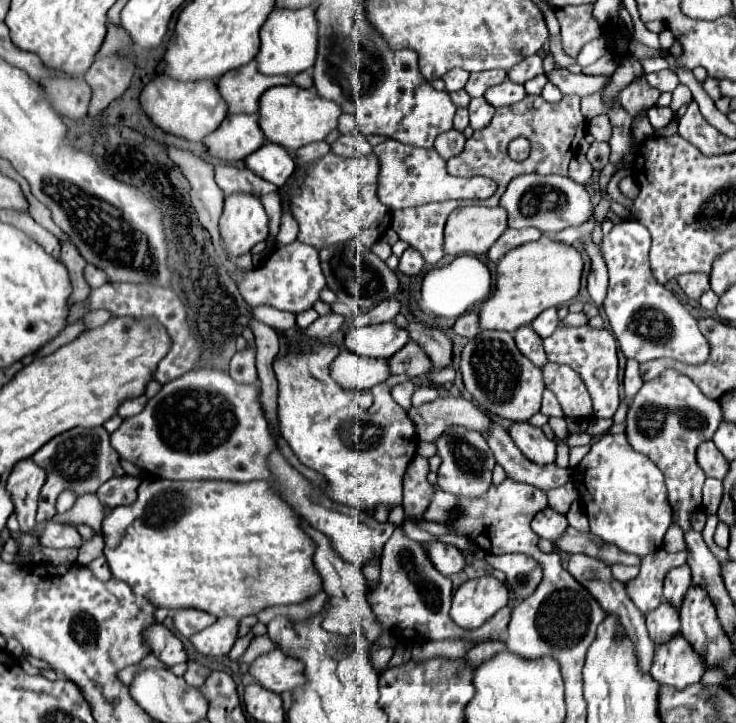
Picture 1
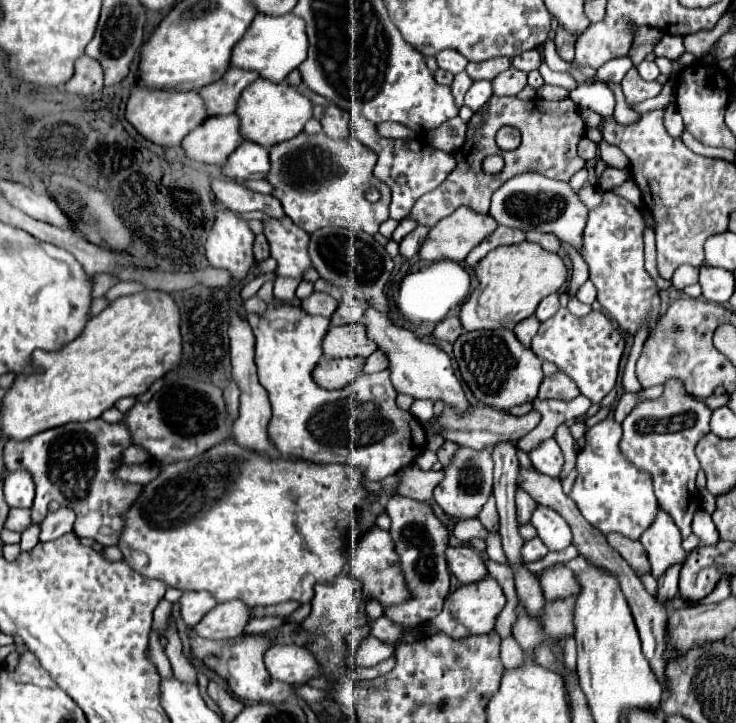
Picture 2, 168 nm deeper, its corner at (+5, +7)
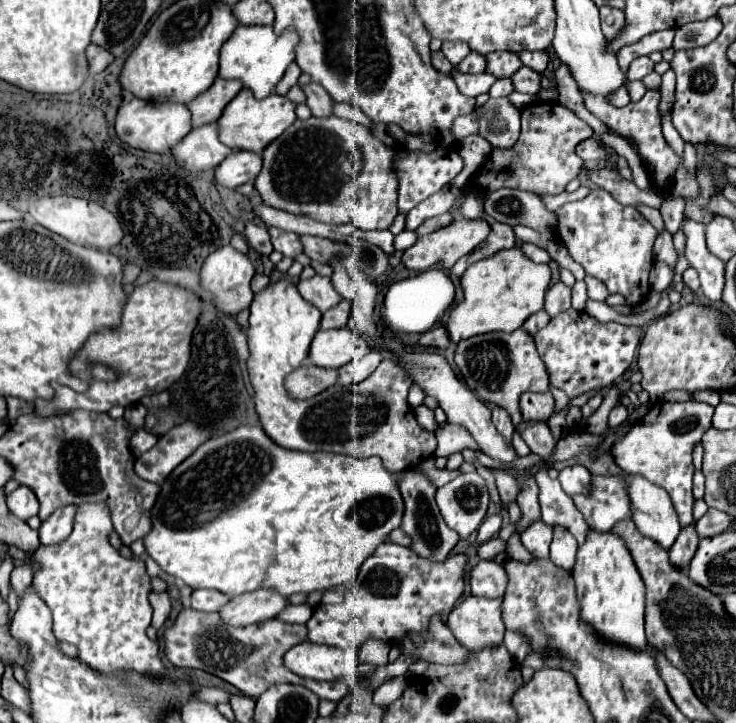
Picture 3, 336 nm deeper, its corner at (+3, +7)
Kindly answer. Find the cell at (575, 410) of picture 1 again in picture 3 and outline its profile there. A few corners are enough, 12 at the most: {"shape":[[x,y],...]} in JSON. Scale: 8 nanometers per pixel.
{"shape":[[524,393],[520,413],[524,421],[548,421],[554,413],[554,397]]}

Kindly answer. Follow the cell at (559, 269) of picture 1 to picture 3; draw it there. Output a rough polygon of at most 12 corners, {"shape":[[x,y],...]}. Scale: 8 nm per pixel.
{"shape":[[518,247],[468,267],[454,343],[516,331],[544,307],[552,271]]}

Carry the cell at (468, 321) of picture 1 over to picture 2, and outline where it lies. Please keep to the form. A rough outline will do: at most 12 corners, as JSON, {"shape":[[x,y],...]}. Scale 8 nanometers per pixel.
{"shape":[[446,317],[432,335],[438,341],[454,343],[462,333],[460,319]]}

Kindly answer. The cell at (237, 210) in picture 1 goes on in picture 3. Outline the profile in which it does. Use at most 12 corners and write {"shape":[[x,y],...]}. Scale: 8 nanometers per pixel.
{"shape":[[222,245],[206,257],[202,287],[238,315],[254,299],[256,269]]}

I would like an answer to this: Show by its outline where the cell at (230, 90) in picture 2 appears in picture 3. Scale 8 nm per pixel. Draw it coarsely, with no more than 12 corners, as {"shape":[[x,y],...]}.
{"shape":[[216,79],[188,103],[192,127],[218,121],[242,81]]}

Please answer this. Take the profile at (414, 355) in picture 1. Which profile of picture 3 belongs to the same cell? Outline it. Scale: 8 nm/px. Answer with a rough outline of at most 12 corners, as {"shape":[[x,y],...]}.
{"shape":[[380,353],[340,367],[338,383],[354,385],[364,381],[380,365]]}

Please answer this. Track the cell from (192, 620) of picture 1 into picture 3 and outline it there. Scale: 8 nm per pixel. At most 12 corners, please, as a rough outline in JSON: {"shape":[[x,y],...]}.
{"shape":[[196,589],[190,607],[204,613],[218,611],[228,597],[212,589]]}

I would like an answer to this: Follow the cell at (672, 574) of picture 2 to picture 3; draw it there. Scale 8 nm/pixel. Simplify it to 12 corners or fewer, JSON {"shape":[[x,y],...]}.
{"shape":[[694,525],[682,529],[668,551],[670,563],[686,571],[696,553]]}

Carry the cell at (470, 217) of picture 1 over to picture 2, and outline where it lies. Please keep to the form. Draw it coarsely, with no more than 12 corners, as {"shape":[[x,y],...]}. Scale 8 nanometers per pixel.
{"shape":[[468,207],[440,219],[418,257],[462,263],[498,223]]}

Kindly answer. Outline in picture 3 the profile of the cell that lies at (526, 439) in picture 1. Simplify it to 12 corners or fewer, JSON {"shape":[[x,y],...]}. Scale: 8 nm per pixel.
{"shape":[[584,465],[560,469],[568,495],[586,493],[590,471]]}

